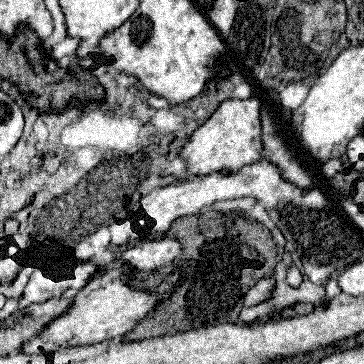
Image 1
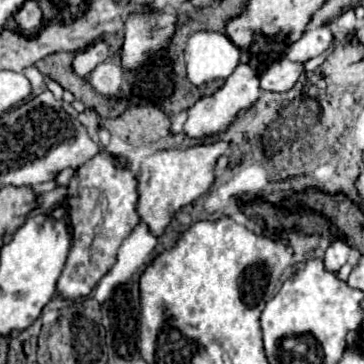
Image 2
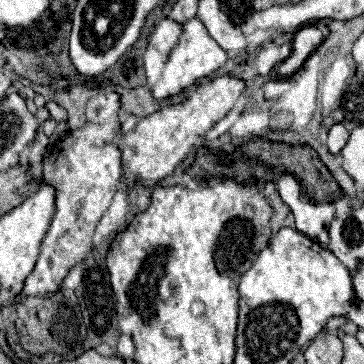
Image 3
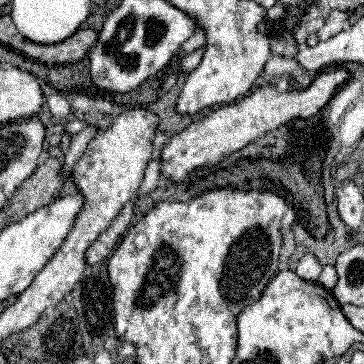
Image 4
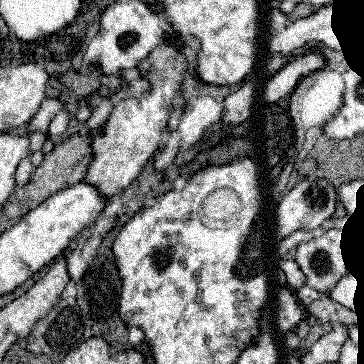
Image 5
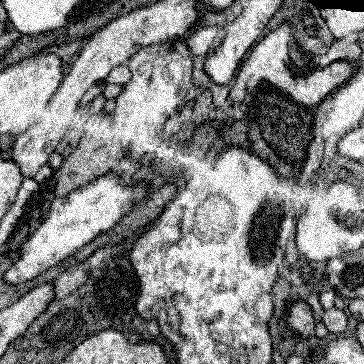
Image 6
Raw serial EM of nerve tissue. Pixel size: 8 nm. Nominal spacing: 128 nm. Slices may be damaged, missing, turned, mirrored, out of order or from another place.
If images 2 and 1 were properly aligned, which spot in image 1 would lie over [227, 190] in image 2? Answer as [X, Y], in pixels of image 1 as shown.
[150, 149]

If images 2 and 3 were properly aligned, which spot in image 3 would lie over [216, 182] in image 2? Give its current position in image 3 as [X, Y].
[183, 164]

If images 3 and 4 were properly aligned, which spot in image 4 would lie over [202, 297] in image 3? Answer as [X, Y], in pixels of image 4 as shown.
[201, 330]

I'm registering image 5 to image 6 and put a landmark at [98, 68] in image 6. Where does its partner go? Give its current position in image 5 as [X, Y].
[98, 62]

